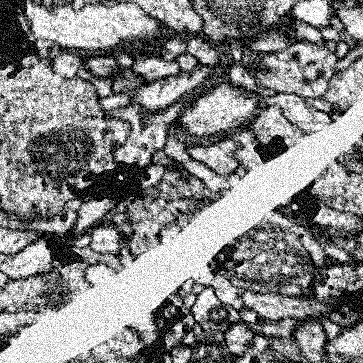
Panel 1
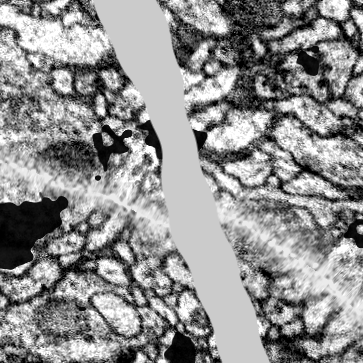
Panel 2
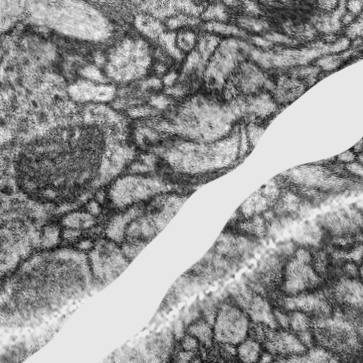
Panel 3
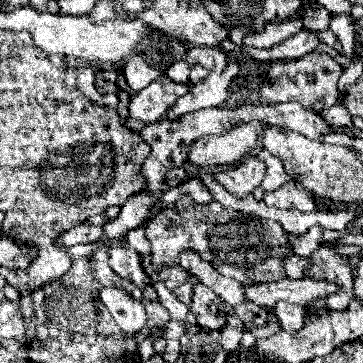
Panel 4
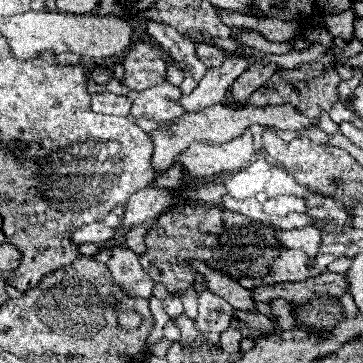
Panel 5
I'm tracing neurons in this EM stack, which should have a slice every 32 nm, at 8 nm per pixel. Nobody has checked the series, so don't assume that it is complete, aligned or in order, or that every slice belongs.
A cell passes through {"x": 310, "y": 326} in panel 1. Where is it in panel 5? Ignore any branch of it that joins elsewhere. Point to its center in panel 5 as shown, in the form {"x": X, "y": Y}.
{"x": 281, "y": 309}

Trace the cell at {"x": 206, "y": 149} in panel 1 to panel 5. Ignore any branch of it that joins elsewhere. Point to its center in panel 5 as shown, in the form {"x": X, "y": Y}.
{"x": 245, "y": 184}

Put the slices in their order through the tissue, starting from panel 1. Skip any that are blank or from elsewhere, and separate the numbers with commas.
1, 2, 4, 5, 3

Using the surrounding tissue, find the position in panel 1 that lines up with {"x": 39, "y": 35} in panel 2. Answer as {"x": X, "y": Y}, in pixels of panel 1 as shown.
{"x": 48, "y": 22}

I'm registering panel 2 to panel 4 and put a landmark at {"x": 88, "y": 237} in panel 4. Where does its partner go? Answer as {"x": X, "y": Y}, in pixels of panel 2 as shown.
{"x": 79, "y": 245}

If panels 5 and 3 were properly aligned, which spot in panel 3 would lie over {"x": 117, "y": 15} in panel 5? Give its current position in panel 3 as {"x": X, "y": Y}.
{"x": 101, "y": 7}

